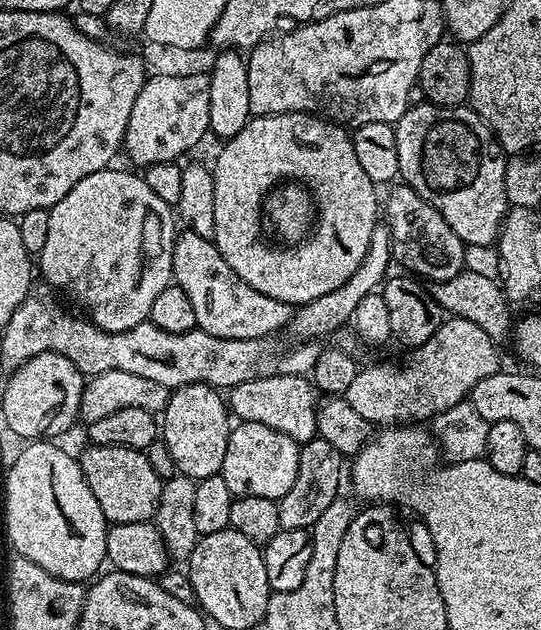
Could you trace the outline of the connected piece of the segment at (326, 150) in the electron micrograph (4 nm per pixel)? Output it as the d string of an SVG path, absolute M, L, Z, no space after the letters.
M278 113L268 117L252 116L237 135L226 142L227 145L219 153L219 158L213 164L213 219L215 220L215 246L221 251L225 263L233 267L239 280L249 283L253 291L261 291L261 295L269 295L269 299L277 299L281 303L289 303L298 307L313 299L321 299L321 295L329 295L329 291L337 291L361 267L361 259L365 259L365 251L369 251L369 239L373 235L377 218L381 213L381 201L375 197L376 182L365 175L357 154L353 152L351 133L342 125L328 121L318 115L309 113Z

